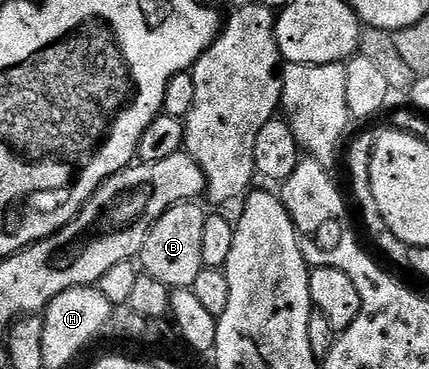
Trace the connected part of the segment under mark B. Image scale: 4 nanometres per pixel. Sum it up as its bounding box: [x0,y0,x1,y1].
[138,202,206,290]

